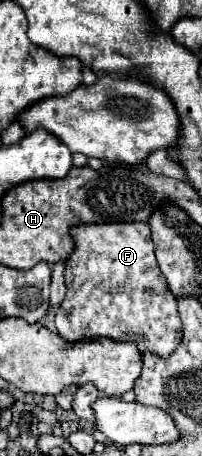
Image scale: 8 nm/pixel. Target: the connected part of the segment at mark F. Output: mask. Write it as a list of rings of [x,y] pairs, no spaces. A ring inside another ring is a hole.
[[[110,222],[110,224],[80,224],[70,228],[74,236],[74,252],[66,260],[66,298],[56,314],[58,334],[68,342],[82,338],[108,336],[112,340],[130,340],[140,352],[150,350],[158,356],[170,356],[182,338],[182,324],[178,320],[176,298],[170,292],[166,278],[158,268],[154,244],[150,240],[150,226],[146,222]]]

